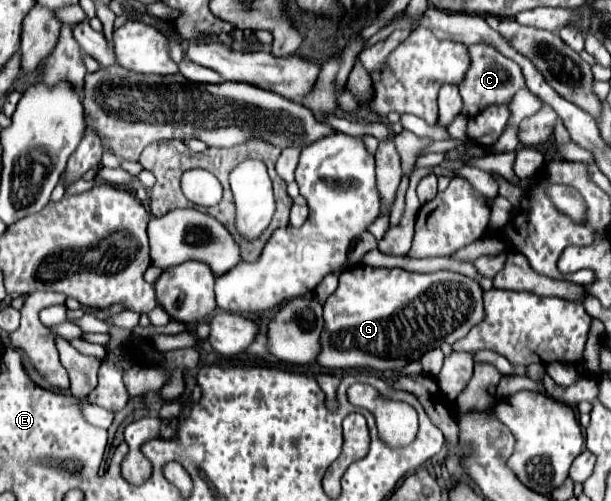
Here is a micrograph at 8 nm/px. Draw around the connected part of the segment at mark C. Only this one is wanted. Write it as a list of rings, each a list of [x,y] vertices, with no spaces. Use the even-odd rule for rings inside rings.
[[[486,44],[470,46],[470,58],[472,58],[470,70],[466,72],[464,82],[460,84],[460,94],[464,100],[464,108],[462,108],[464,116],[472,118],[480,110],[484,110],[484,106],[490,106],[490,104],[508,104],[512,102],[512,94],[516,94],[520,86],[526,86],[520,66],[508,60],[506,56],[502,56],[492,46],[486,46]]]

